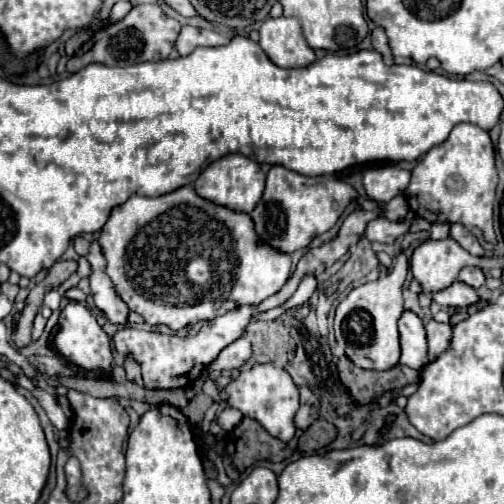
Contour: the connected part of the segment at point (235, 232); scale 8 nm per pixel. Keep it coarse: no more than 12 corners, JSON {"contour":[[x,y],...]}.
{"contour":[[132,195],[98,241],[130,311],[180,331],[290,277],[248,213]]}

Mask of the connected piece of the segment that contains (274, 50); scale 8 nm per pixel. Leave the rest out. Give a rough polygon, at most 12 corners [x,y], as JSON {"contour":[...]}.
{"contour":[[296,17],[266,19],[258,43],[278,67],[316,59]]}

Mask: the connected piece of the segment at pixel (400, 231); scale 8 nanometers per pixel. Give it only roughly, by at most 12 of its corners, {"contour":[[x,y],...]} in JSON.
{"contour":[[408,209],[404,221],[390,221],[384,215],[366,227],[370,241],[390,243],[404,235],[418,217]]}

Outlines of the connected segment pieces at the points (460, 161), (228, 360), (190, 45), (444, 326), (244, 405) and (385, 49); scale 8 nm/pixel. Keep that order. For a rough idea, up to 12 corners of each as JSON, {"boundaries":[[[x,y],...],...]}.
{"boundaries":[[[460,123],[412,169],[422,219],[480,227],[494,243],[488,131]],[[250,341],[222,349],[208,372],[240,369],[252,357]],[[184,25],[176,49],[184,57],[196,47],[218,47],[228,35]],[[426,323],[428,359],[440,357],[452,341],[453,327]],[[270,363],[242,369],[228,405],[294,437],[298,387]],[[372,29],[372,47],[382,53],[386,65],[394,63],[386,31]]]}

